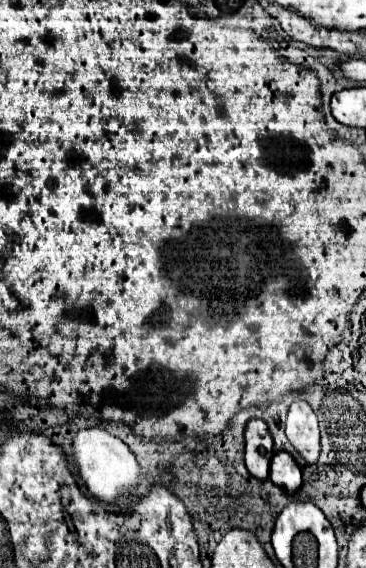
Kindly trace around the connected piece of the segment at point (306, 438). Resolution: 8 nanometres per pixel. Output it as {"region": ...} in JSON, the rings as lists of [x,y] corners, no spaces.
{"region":[[[299,400],[291,404],[285,432],[289,442],[307,460],[307,464],[315,464],[319,458],[319,426],[317,416],[307,402]]]}

